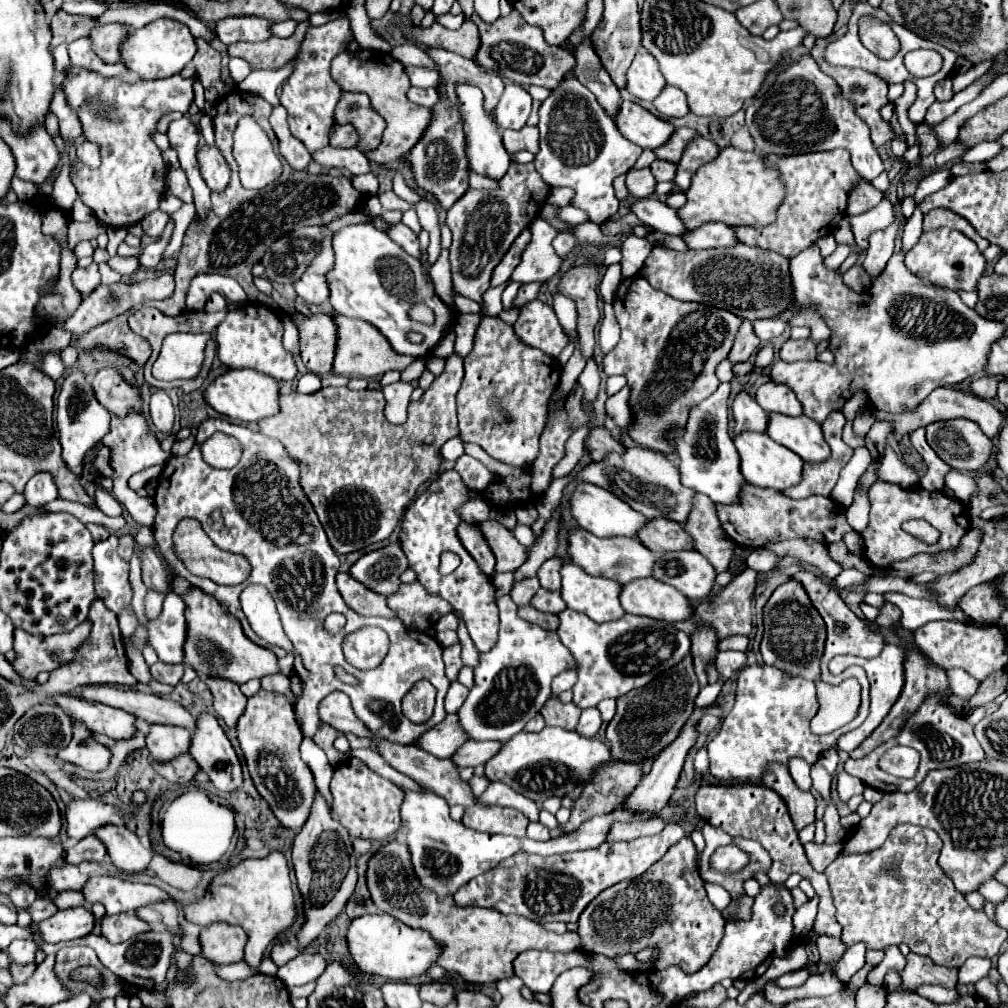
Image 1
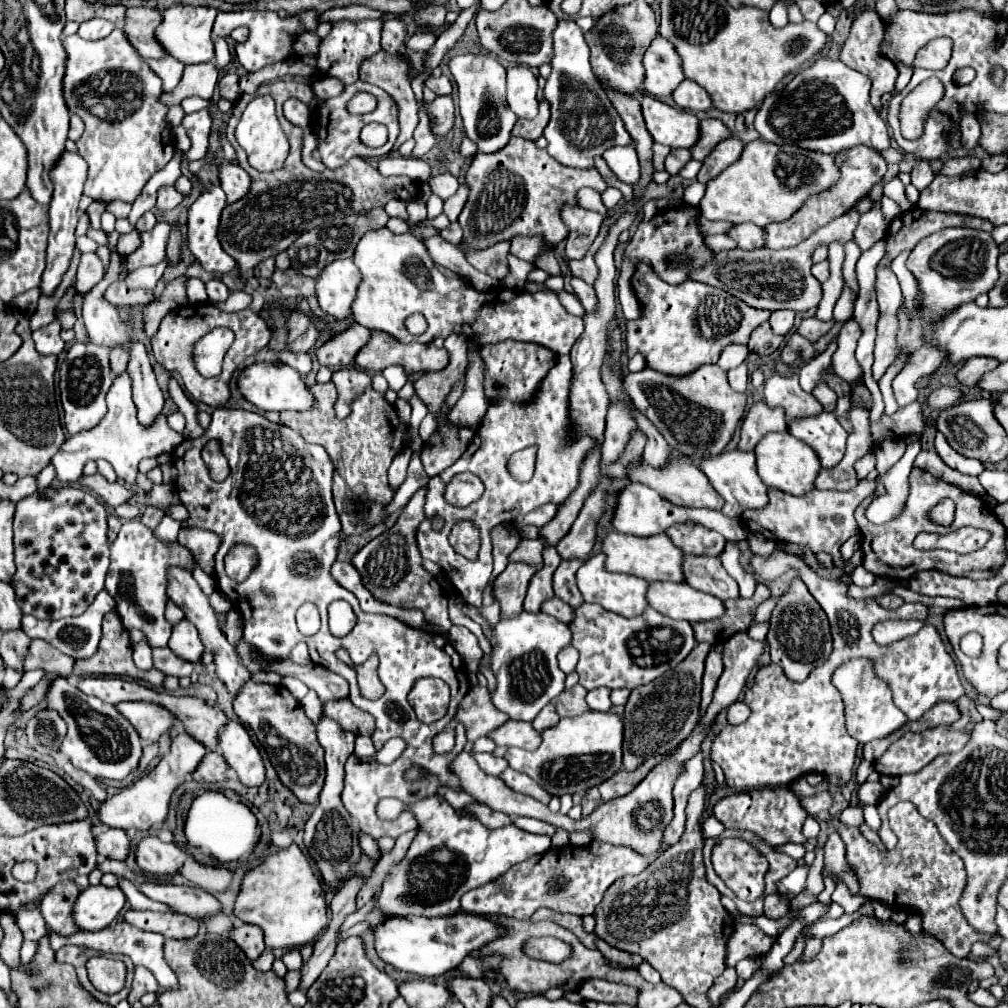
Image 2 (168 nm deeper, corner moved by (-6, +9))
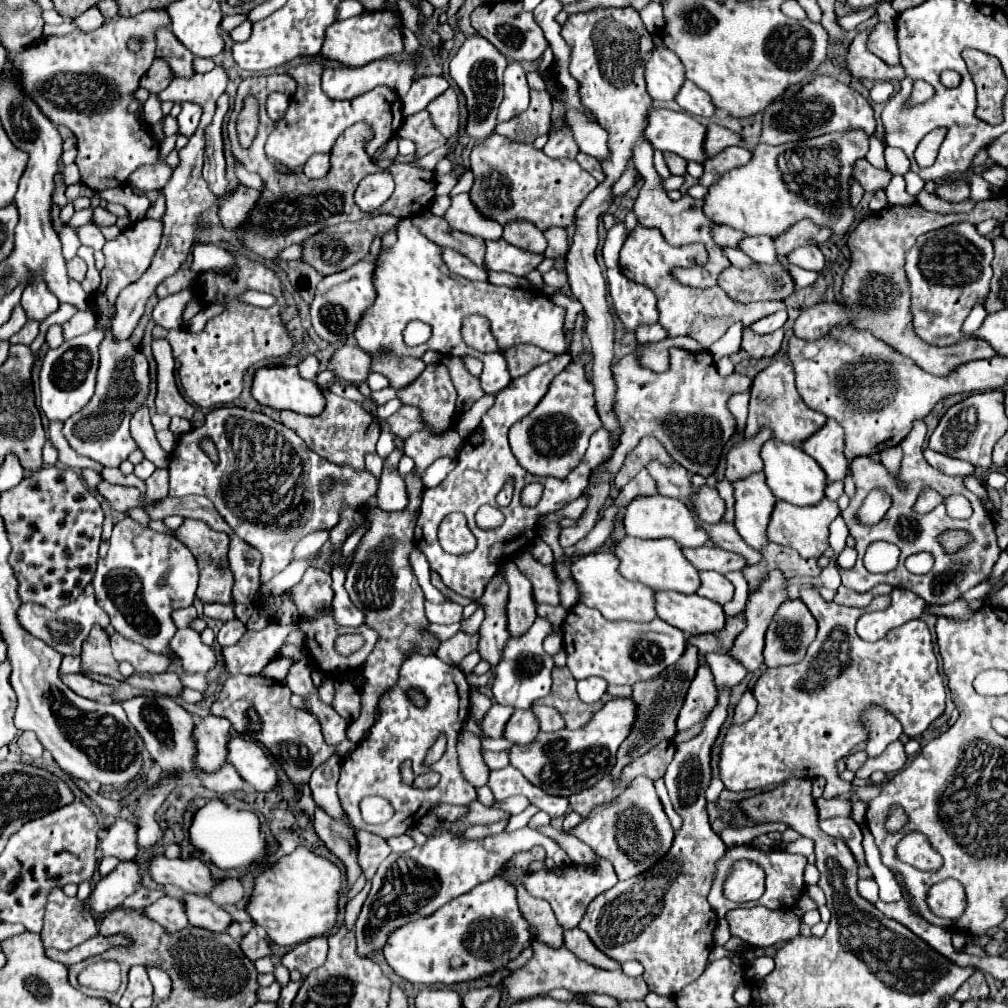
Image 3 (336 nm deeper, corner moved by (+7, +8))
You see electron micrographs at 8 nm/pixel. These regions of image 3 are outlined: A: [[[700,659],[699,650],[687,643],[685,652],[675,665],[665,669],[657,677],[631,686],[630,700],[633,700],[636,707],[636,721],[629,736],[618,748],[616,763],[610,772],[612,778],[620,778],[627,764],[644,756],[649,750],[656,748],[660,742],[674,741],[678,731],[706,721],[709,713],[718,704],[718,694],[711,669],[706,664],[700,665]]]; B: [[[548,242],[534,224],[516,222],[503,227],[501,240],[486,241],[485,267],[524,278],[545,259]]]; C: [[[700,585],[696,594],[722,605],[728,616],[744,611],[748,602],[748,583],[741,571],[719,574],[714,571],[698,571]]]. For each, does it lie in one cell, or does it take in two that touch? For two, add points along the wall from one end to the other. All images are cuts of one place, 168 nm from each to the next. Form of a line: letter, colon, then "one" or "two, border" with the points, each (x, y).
A: two, border (699, 664), (677, 714), (677, 731)
B: two, border (502, 236), (508, 243), (516, 247), (543, 255)
C: two, border (724, 575), (732, 585), (733, 592), (732, 597), (722, 605)

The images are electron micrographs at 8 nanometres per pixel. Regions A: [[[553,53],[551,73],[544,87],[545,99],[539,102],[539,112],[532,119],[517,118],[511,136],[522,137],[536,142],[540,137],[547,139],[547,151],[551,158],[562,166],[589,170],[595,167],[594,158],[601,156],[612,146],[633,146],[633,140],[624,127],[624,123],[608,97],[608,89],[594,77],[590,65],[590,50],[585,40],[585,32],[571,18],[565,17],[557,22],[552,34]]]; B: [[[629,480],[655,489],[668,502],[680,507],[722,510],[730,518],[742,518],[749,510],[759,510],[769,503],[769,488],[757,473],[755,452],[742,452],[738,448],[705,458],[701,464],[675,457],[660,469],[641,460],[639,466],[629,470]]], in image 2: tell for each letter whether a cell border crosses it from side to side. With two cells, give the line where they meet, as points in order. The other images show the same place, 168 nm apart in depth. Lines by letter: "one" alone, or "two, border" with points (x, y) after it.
A: two, border (546, 98), (549, 103), (550, 115), (543, 129), (543, 136)
B: two, border (698, 465), (710, 485), (722, 497), (722, 509)

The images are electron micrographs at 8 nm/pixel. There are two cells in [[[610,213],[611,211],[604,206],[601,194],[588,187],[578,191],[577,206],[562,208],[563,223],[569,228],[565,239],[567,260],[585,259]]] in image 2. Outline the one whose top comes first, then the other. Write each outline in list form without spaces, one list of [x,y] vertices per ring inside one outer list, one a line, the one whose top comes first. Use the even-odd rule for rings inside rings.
[[[584,187],[578,191],[577,206],[585,207],[585,209],[591,211],[597,211],[604,217],[604,220],[607,219],[611,213],[611,211],[604,206],[601,194],[598,194],[594,189],[588,187]]]
[[[581,206],[562,208],[563,223],[569,228],[566,237],[565,257],[567,260],[585,259],[591,245],[598,238],[604,217],[597,211]]]

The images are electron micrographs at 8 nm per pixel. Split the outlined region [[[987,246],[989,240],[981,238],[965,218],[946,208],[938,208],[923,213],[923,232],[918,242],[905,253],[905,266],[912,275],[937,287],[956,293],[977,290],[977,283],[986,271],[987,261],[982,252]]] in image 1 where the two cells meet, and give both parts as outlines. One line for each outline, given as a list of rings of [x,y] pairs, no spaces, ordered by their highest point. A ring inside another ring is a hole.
[[[938,208],[928,213],[923,213],[923,231],[931,231],[943,227],[955,229],[965,234],[967,238],[970,238],[978,245],[980,252],[984,252],[986,247],[989,246],[989,240],[981,238],[974,227],[965,218],[956,215],[955,212],[951,212],[946,208]]]
[[[947,227],[923,231],[918,242],[905,253],[905,266],[912,275],[956,293],[960,290],[977,290],[986,265],[987,261],[975,242],[962,232]]]

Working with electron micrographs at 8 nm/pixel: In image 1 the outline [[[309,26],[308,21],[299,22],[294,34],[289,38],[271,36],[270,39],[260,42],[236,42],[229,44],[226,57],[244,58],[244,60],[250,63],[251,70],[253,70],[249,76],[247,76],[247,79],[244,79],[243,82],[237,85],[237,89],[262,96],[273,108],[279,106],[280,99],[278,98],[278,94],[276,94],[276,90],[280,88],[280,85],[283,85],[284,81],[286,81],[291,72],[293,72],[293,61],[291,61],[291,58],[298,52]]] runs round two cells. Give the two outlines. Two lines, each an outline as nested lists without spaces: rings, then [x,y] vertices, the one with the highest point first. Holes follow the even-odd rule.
[[[308,21],[298,23],[294,34],[289,38],[277,38],[260,42],[236,42],[227,47],[226,57],[239,57],[247,60],[251,70],[281,70],[296,55],[310,24]]]
[[[293,61],[287,62],[281,70],[252,71],[247,79],[237,85],[237,89],[262,96],[273,108],[276,108],[280,105],[276,90],[289,78],[291,72],[293,72]]]

